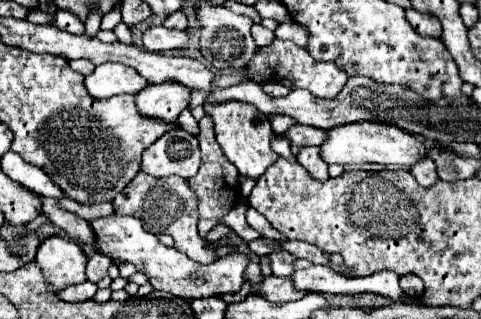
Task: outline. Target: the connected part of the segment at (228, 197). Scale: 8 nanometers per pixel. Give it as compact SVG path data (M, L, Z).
M203 117L199 121L199 145L201 145L201 167L199 173L189 179L189 185L193 187L197 199L199 199L199 217L201 219L217 219L221 221L239 201L239 181L237 181L237 169L223 157L223 151L219 149L219 143L215 141L213 133L213 121L211 117Z

